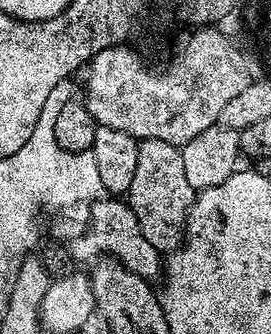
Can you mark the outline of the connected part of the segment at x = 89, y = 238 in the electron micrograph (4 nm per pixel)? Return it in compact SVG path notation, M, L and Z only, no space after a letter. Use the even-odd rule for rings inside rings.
M100 197L92 202L91 209L93 223L88 225L84 233L79 227L65 225L61 219L57 220L51 229L52 235L56 238L54 240L61 243L74 262L88 264L99 258L111 256L140 276L148 279L155 279L155 276L158 278L163 269L162 252L155 249L151 241L144 236L142 223L128 202L117 197Z

